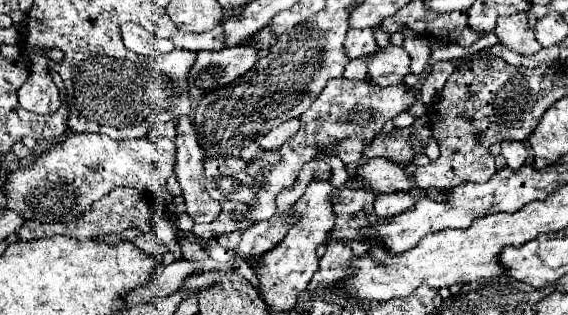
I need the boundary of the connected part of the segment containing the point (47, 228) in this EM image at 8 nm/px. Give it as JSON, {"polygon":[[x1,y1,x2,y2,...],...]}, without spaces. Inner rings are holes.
{"polygon":[[117,187,107,197,103,197,99,203,93,203,91,211,79,219,73,219,69,223,35,223,27,221,19,231,17,237,22,241,29,241,42,237,53,237,53,235,69,235,71,239,97,239,109,233,121,233,125,229,139,229,143,233,151,231,153,225,153,213,149,209,149,195,133,189,133,187]]}

